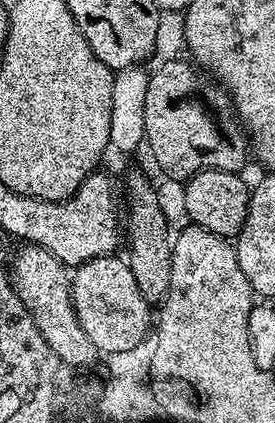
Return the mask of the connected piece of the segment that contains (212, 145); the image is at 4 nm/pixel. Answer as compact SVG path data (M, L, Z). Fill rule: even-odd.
M170 62L159 74L150 74L148 96L144 96L144 132L151 156L158 161L160 169L181 180L189 180L201 170L223 170L233 174L245 171L248 139L238 115L234 113L229 94L204 76L203 71L186 62Z

